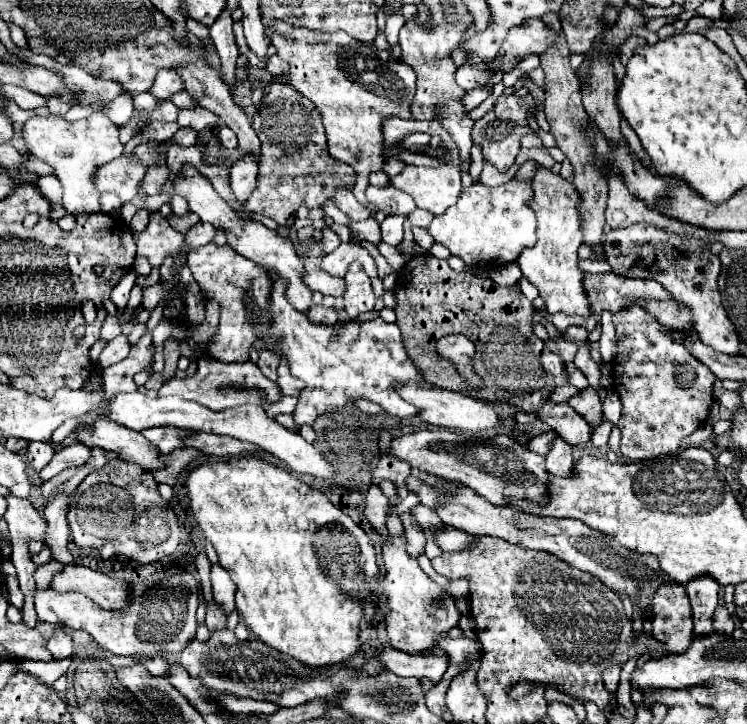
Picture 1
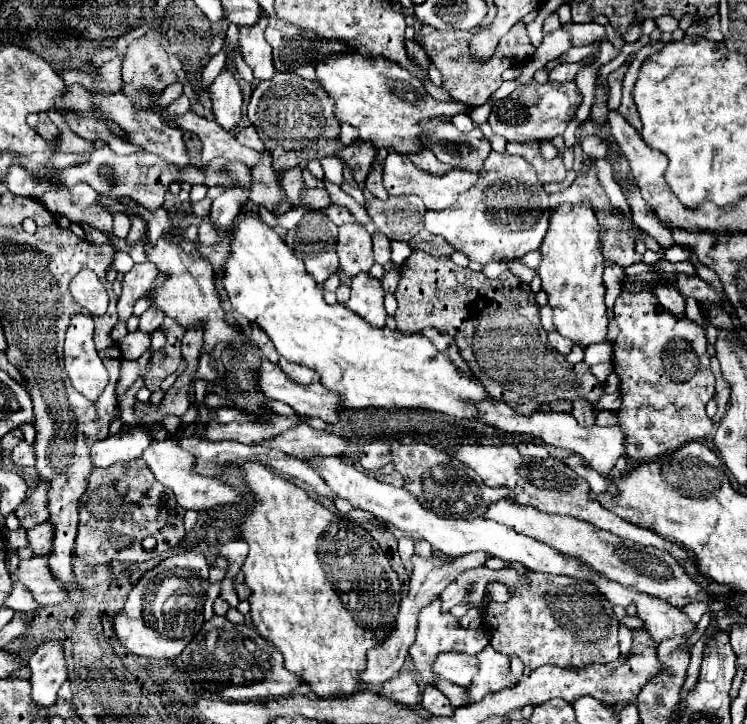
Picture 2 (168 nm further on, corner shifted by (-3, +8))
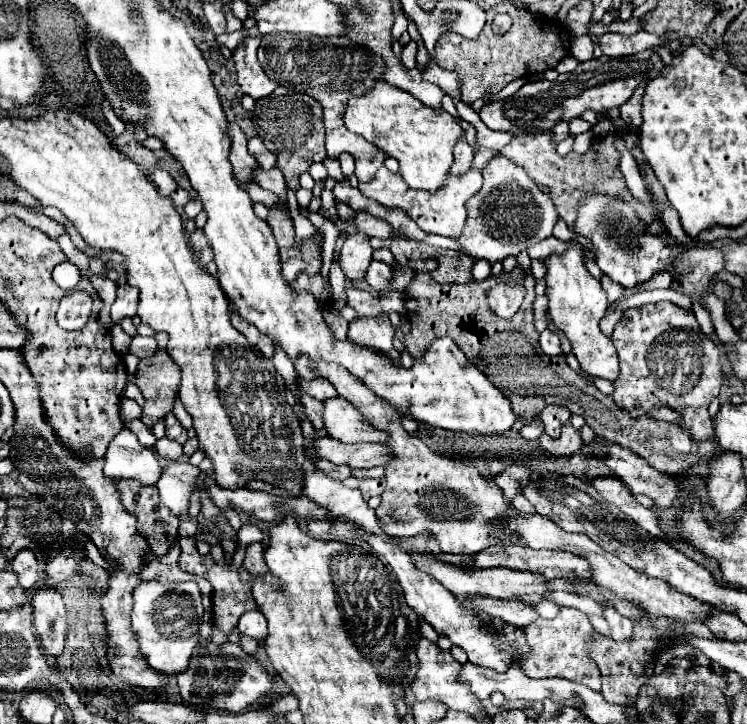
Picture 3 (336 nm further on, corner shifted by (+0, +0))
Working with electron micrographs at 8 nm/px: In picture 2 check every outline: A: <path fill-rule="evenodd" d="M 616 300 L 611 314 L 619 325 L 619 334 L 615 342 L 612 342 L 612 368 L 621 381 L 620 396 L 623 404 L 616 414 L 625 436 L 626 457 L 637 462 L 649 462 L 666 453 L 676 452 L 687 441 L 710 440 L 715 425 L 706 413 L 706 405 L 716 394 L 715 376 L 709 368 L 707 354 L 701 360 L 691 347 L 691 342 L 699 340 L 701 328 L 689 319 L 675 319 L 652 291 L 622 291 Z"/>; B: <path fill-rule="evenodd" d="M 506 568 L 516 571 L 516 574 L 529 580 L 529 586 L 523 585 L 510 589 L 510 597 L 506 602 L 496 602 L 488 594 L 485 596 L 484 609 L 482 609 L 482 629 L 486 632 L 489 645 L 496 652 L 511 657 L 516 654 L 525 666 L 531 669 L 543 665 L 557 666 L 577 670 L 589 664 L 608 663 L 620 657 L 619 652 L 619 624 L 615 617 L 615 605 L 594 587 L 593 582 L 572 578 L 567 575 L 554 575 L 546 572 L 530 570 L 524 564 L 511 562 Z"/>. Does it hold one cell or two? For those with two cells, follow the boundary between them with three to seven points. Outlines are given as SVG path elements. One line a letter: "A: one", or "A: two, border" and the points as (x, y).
A: one
B: one

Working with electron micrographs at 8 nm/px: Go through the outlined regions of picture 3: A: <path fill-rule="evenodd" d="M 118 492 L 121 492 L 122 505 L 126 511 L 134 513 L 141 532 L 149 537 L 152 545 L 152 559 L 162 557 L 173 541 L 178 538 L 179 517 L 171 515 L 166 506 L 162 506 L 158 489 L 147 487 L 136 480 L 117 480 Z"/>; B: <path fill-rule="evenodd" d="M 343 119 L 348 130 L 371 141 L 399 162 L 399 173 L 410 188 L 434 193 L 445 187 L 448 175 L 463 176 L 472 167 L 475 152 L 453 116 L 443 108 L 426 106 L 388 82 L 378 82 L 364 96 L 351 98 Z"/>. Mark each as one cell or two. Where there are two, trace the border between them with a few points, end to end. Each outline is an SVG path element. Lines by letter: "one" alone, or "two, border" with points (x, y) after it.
A: one
B: two, border (463, 137), (455, 144), (452, 150), (452, 161), (448, 169), (449, 174)

